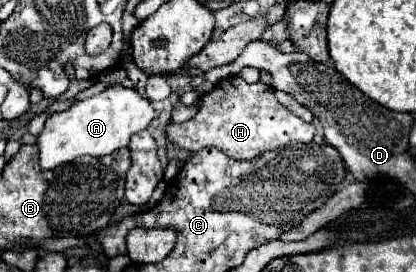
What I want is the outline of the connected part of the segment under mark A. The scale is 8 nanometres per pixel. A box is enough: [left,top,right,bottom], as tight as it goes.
[38,86,154,170]

